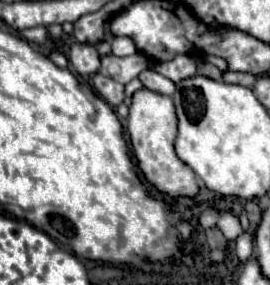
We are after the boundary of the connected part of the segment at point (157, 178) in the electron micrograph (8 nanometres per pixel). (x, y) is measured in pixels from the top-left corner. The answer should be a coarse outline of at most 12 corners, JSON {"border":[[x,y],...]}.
{"border":[[137,91],[127,131],[137,165],[169,197],[197,197],[173,151],[171,97]]}

